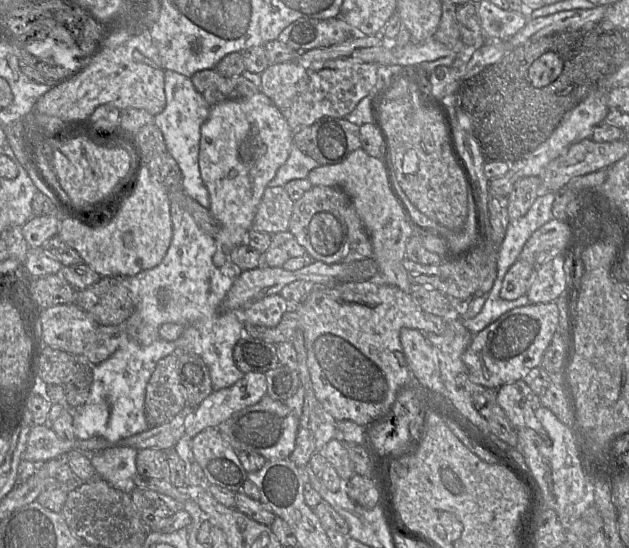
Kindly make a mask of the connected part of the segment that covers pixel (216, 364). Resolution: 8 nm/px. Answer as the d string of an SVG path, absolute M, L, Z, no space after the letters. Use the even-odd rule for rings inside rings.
M175 202L170 204L170 215L173 235L162 261L151 269L121 278L134 304L133 313L125 321L127 340L107 360L93 366L93 382L86 402L80 408L71 409L77 440L102 437L110 442L118 442L148 430L144 410L146 386L157 362L170 354L193 352L201 357L209 369L213 391L234 385L244 375L233 358L234 346L245 332L243 324L238 320L238 311L223 311L221 308L221 303L239 271L228 254L223 265L217 266L213 263L213 256L217 250L216 240L202 230L192 216ZM165 323L178 323L185 328L175 341L165 341L159 335L159 328Z

